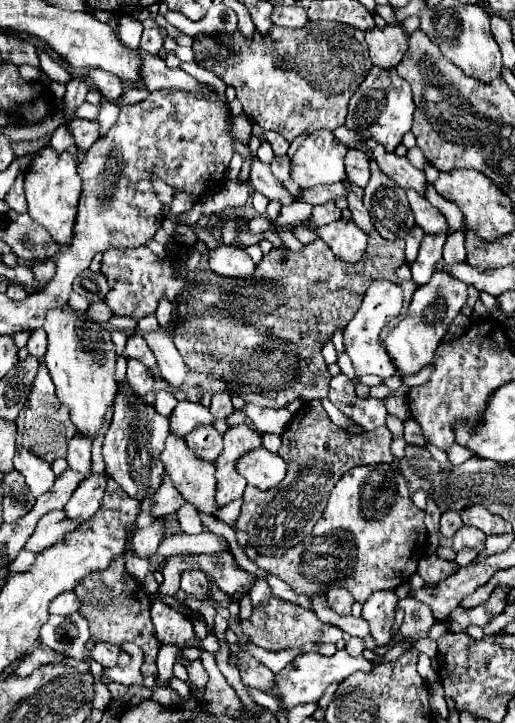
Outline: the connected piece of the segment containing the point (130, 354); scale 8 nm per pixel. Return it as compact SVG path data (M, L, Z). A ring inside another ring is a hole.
M135 332L135 334L131 334L131 336L127 338L123 356L125 356L125 358L135 358L135 360L139 360L139 362L143 362L147 368L153 368L153 366L155 366L155 356L151 356L151 350L147 348L147 344L143 344L143 338L141 338L139 332Z

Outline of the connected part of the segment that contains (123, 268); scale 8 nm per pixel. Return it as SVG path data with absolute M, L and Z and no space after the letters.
M131 248L131 250L111 250L103 252L103 264L101 272L109 280L109 292L105 296L105 302L117 316L131 316L135 320L155 314L159 298L165 294L171 302L183 288L187 286L185 282L185 272L179 266L177 256L167 256L165 260L159 260L149 248Z

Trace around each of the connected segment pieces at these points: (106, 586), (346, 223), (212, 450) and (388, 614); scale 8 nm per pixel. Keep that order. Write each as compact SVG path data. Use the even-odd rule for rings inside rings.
M117 556L109 568L103 572L93 572L85 576L75 586L75 596L85 604L81 608L81 614L89 622L89 632L95 642L111 642L111 644L123 644L123 642L135 642L145 656L145 666L149 668L149 674L155 674L155 658L159 652L159 640L153 632L153 622L149 616L151 600L143 588L131 574L125 570L125 558Z
M337 220L335 224L327 224L323 228L315 228L321 240L333 250L333 254L345 262L361 260L367 248L367 234L353 220Z
M195 428L185 436L187 446L203 460L213 462L223 448L223 436L215 428Z
M373 592L373 596L363 604L361 618L369 624L369 634L373 636L377 646L387 646L391 640L391 626L395 622L395 606L397 594L389 592Z

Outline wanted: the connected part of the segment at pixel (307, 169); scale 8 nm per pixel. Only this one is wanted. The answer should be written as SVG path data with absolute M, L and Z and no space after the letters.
M315 132L291 156L291 178L301 188L341 182L345 176L345 152L347 148L335 140L333 132Z

